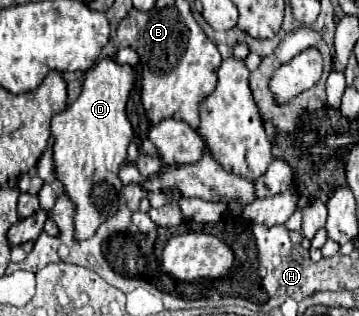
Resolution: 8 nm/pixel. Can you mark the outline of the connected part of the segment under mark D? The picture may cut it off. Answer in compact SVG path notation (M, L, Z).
M102 59L96 63L96 67L88 71L80 97L70 107L66 107L62 113L56 113L52 117L54 173L56 173L56 179L64 185L64 193L68 195L68 199L76 205L76 215L74 215L74 239L76 241L94 237L96 229L120 209L118 195L122 189L122 181L118 177L118 171L126 163L126 149L134 135L132 125L126 117L126 101L128 101L132 83L134 83L134 71L130 65L120 67L114 63L114 59Z

